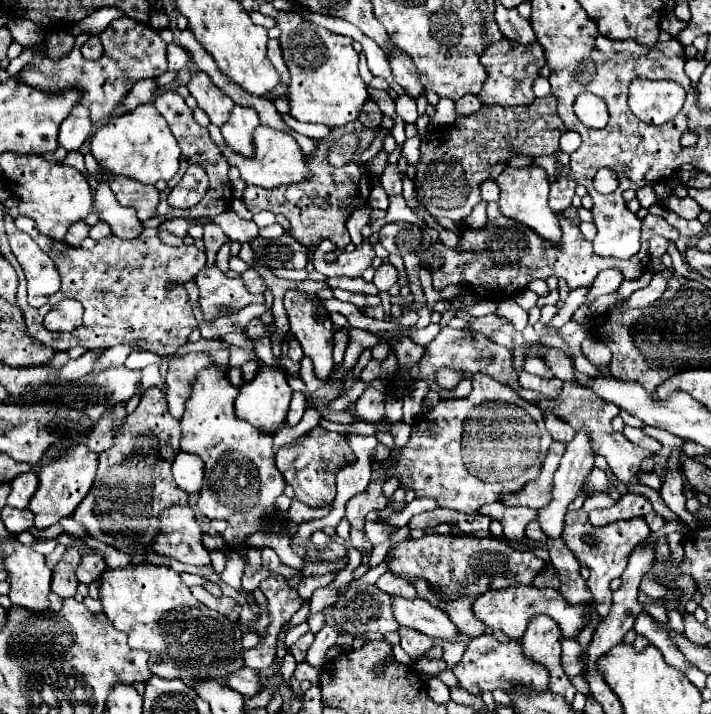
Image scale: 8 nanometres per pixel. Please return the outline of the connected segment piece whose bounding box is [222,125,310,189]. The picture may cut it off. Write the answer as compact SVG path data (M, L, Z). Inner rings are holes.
M266 125L256 127L256 139L254 139L254 147L256 147L256 157L254 159L246 159L242 155L236 155L230 147L226 147L222 153L228 159L230 165L236 165L242 173L242 179L250 185L260 185L264 189L274 189L280 185L290 185L290 183L300 183L306 181L310 175L310 169L306 167L304 161L304 153L300 151L296 139L288 133L270 129Z

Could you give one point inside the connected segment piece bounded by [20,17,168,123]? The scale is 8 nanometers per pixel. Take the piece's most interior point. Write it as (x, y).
(132, 51)

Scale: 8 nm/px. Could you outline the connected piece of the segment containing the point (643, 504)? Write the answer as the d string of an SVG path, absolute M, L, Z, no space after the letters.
M626 493L622 495L622 499L612 505L606 511L590 511L588 519L592 525L602 527L614 521L622 521L622 519L634 519L634 517L644 517L646 513L652 511L652 505L646 497L636 495L636 493Z

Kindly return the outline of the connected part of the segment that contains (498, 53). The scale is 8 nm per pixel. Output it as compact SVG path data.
M503 38L500 43L492 43L484 49L484 55L480 55L480 63L484 63L484 69L488 71L488 79L484 81L482 91L478 93L480 103L518 107L534 101L532 83L538 77L538 71L544 67L544 49L540 43L534 41L530 45L522 45Z

